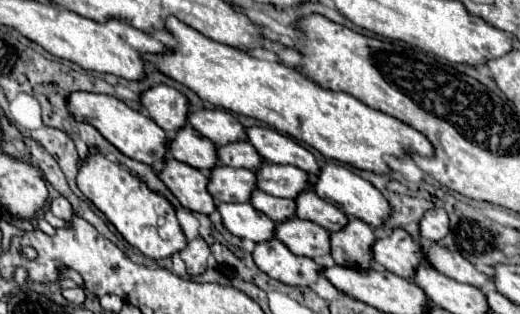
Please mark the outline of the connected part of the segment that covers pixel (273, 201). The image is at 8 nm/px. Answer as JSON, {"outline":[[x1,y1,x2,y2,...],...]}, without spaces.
{"outline":[[255,189,251,193,249,201,257,211,265,213,273,221,285,221,287,217,295,217,295,203,291,199,281,199,281,197,271,197,269,193,263,193]]}

